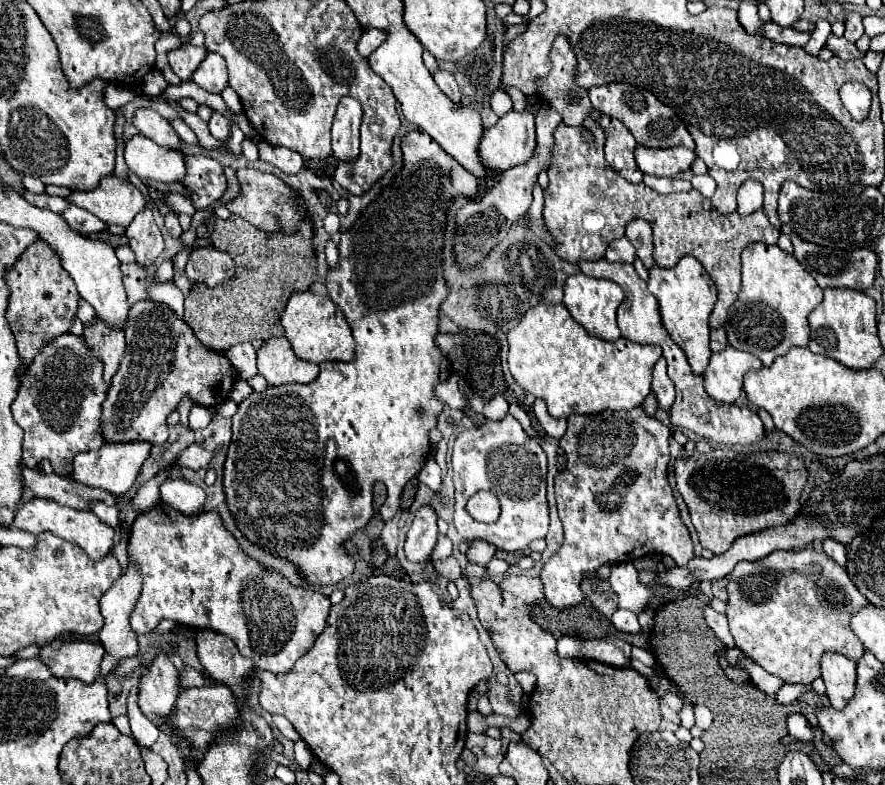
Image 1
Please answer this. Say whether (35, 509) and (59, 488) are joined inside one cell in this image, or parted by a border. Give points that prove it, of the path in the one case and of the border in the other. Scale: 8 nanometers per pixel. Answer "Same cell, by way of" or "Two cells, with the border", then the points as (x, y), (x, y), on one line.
Two cells, with the border (35, 497), (52, 499), (57, 503), (72, 507), (73, 509), (88, 510)

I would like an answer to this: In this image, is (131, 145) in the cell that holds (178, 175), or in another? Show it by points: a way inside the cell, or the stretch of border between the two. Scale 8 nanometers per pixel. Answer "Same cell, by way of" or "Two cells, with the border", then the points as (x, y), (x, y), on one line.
Same cell, by way of (162, 172)

